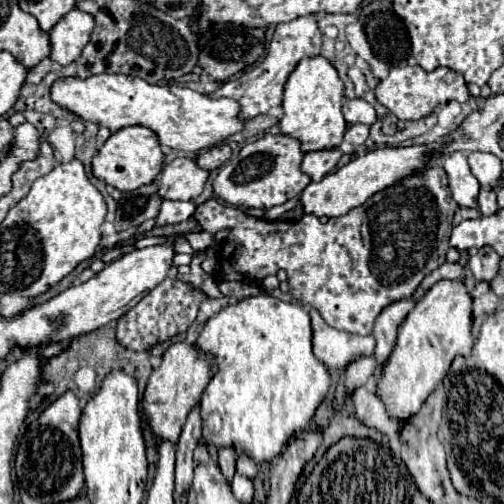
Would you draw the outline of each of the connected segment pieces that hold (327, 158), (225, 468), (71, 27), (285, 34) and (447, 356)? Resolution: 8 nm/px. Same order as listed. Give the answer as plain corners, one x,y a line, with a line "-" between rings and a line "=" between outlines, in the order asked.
338,147
310,151
310,153
304,155
302,171
308,173
312,181
320,181
324,175
328,175
328,171
332,171
336,167
340,157
342,157
342,153
340,153
=
232,445
218,449
218,465
220,465
228,483
232,481
232,475
236,471
236,459
238,459
238,451
=
72,9
64,15
50,31
50,59
58,65
70,65
76,61
90,39
94,29
94,19
88,13
=
306,15
298,17
288,23
278,23
268,47
268,53
264,59
260,59
246,75
228,79
222,83
210,97
232,97
240,103
240,117
242,119
252,119
256,115
266,113
270,107
278,107
282,103
282,91
288,75
294,71
300,59
304,57
316,57
322,47
322,33
318,29
316,15
=
444,279
434,283
426,291
426,295
414,305
414,309
406,315
406,319
398,327
396,345
386,365
382,365
376,383
378,397
382,399
390,419
404,423
410,417
418,415
428,395
450,371
454,357
460,353
470,355
474,343
470,333
472,327
470,305
472,305
472,297
468,295
464,283

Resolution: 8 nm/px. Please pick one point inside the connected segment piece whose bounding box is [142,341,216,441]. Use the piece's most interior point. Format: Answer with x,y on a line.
176,386

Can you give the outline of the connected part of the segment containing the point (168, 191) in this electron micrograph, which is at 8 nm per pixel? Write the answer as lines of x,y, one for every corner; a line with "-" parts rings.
174,159
156,177
158,197
162,197
164,201
196,199
202,193
206,179
208,179
208,171
200,169
192,159

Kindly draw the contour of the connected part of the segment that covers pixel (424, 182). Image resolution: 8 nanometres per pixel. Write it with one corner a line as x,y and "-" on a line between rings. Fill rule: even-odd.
428,163
422,171
416,171
396,185
390,185
378,193
374,193
364,205
354,207
344,217
328,219
324,225
314,215
304,215
300,221
266,221
244,215
242,209
218,203
210,199
198,205
194,217
202,225
202,229
226,229
230,227
230,235
226,237
220,249
220,271
218,279
230,281
246,281
256,283
268,275
276,275
278,269
288,273
290,295
302,303
316,309
322,319
340,331
368,335
372,333
374,319
378,313
390,305
392,301
410,297
422,279
438,269
446,261
448,237
452,231
452,217
458,209
458,203
450,197
450,187
446,179
446,171
438,163

